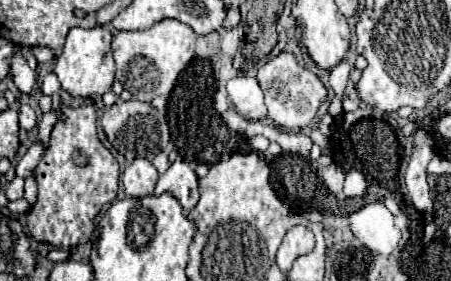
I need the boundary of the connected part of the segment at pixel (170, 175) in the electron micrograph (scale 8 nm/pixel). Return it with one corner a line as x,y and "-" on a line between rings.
177,159
159,177
157,187
155,187
155,195
161,195
161,193
173,193
185,211
191,211
197,205
197,201
199,201
197,175
189,167
187,161

